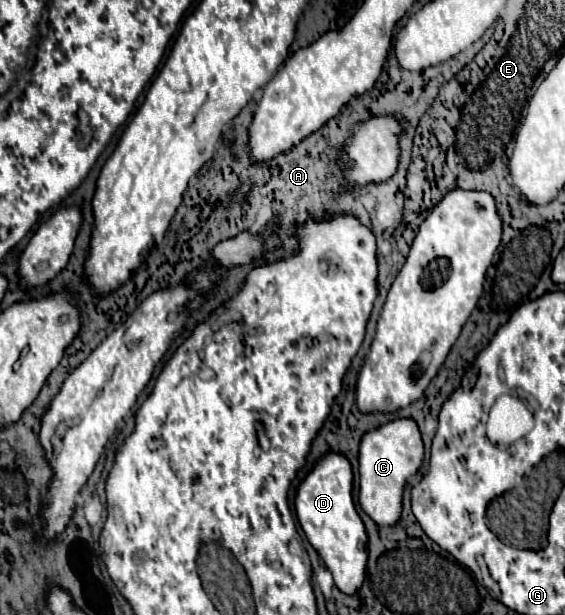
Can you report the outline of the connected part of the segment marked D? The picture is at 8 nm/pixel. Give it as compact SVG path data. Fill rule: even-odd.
M326 453L300 481L294 497L296 517L312 547L318 551L334 583L344 593L354 593L364 581L366 569L366 531L352 501L352 467L342 453Z

